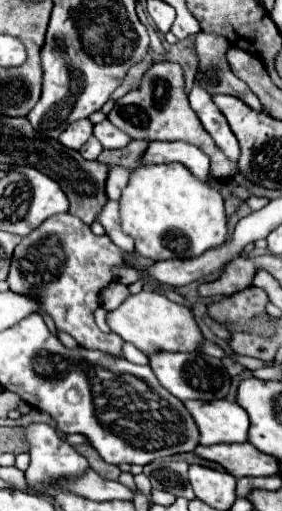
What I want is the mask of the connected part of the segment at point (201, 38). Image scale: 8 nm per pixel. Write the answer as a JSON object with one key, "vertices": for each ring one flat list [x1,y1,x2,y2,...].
{"vertices":[[200,31,196,35,196,49,198,49,198,79,200,85,210,93,210,95,234,95,238,99,242,99,246,105,250,105,256,111,262,111,262,105,258,101,258,97,250,91,250,87,240,81,228,67,226,63,226,49,230,47,230,43,226,43,226,39,210,35]]}

